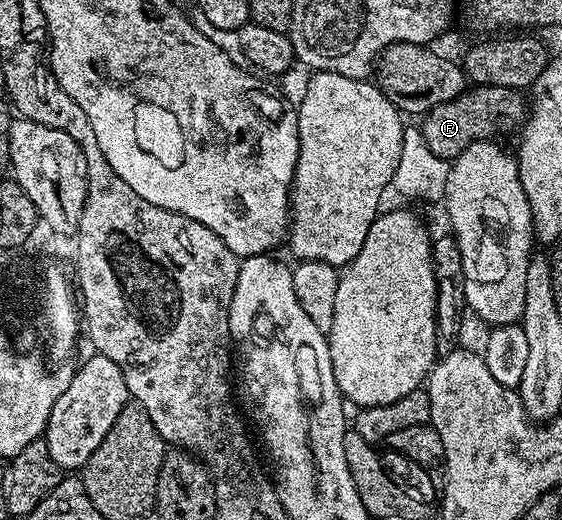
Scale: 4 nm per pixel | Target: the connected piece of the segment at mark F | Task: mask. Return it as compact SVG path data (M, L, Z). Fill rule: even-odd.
M473 85L459 97L435 105L435 109L427 112L419 123L421 136L427 141L427 149L431 149L435 157L452 161L473 143L501 137L497 135L509 135L513 130L514 134L527 118L527 99L523 96L521 91L513 91L510 87Z

